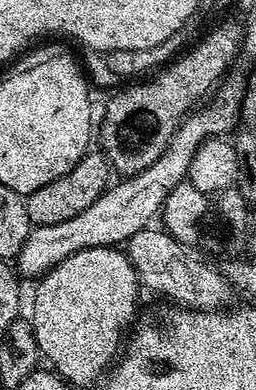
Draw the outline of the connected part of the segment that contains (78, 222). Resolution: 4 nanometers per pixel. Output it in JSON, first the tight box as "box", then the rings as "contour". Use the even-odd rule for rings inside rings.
{"box":[16,86,239,276],"contour":[[[225,86],[221,87],[222,98],[216,99],[215,102],[207,101],[201,108],[195,109],[183,118],[166,151],[147,170],[141,170],[139,174],[132,174],[118,180],[122,182],[115,181],[94,201],[92,208],[84,208],[80,216],[72,216],[61,224],[34,226],[16,259],[17,273],[22,276],[47,274],[53,266],[68,260],[68,256],[84,248],[101,246],[118,248],[129,242],[132,236],[136,236],[136,232],[147,229],[153,223],[150,221],[153,218],[155,221],[161,215],[162,206],[166,202],[166,197],[172,192],[172,188],[187,181],[192,158],[196,156],[198,149],[210,138],[229,135],[239,125],[237,124],[238,90],[234,86]]]}

